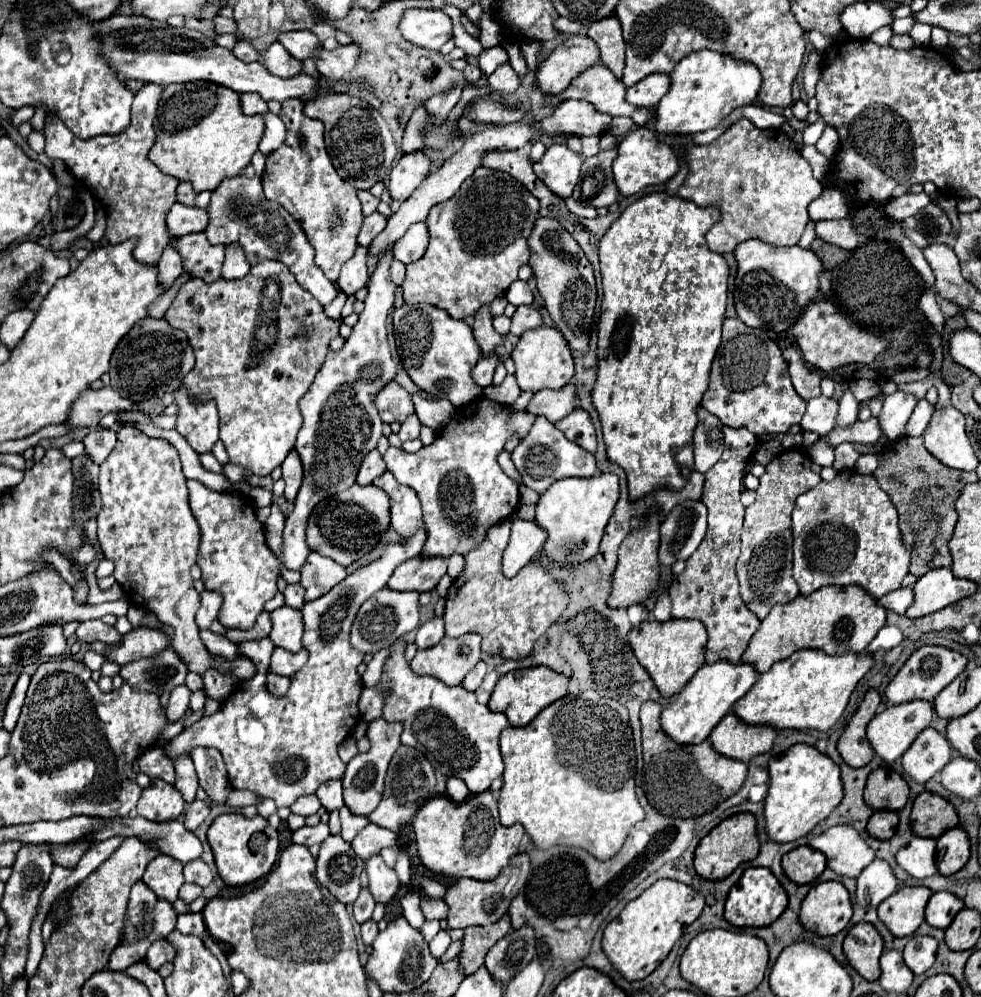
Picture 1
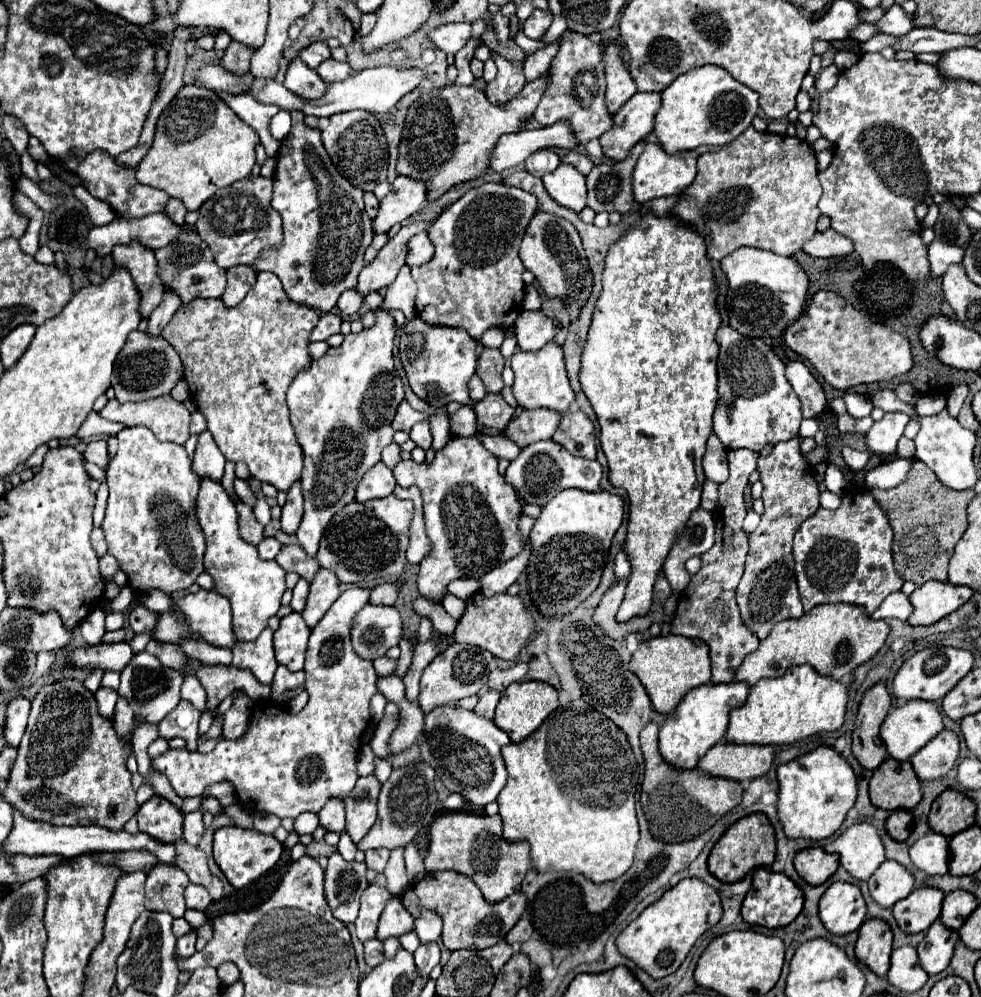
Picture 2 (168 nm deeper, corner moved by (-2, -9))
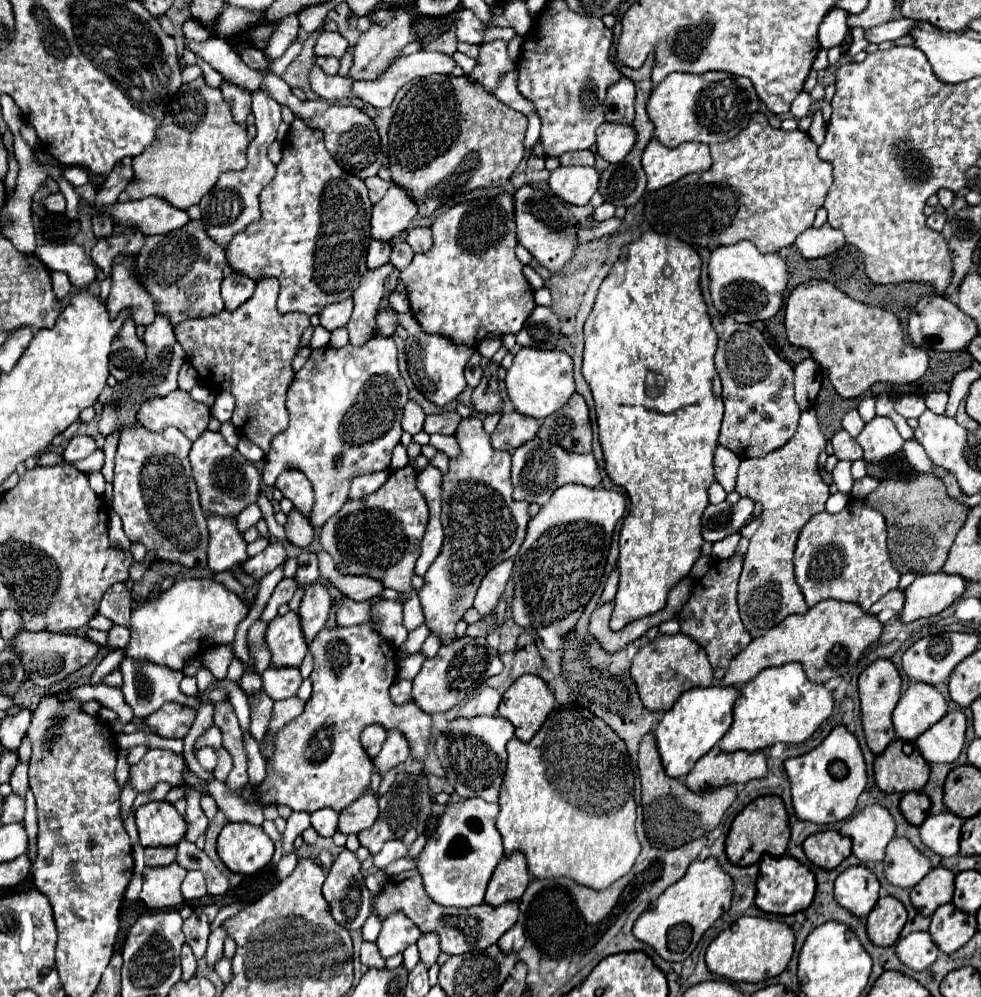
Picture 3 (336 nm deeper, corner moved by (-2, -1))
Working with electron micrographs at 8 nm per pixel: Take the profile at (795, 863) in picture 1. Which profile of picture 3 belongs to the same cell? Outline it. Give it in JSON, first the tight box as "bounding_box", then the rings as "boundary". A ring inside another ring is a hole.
{"bounding_box":[804,830,850,870],"boundary":[[[836,830],[818,832],[804,840],[804,854],[818,868],[832,870],[850,854],[850,840]]]}

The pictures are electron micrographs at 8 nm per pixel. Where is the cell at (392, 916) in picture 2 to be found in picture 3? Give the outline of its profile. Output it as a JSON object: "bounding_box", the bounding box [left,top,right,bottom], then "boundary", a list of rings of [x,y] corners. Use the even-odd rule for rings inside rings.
{"bounding_box":[376,912,420,958],"boundary":[[[394,912],[392,916],[388,914],[386,920],[382,922],[382,932],[376,944],[382,956],[390,958],[398,952],[404,952],[404,948],[408,944],[414,944],[418,936],[420,936],[420,928],[404,912]]]}

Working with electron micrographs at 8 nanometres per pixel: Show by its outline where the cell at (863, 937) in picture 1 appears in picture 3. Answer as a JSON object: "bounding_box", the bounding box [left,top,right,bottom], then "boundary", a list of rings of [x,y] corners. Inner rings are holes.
{"bounding_box":[866,896,906,948],"boundary":[[[892,896],[880,898],[872,908],[872,912],[868,914],[866,924],[868,938],[874,946],[888,948],[898,940],[898,934],[904,928],[904,924],[906,924],[904,906]]]}

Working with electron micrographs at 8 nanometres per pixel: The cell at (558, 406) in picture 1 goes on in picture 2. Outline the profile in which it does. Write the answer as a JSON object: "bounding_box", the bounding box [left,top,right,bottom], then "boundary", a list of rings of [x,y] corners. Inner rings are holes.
{"bounding_box":[504,408,562,448],"boundary":[[[546,408],[524,410],[520,416],[512,418],[504,428],[504,436],[512,440],[518,448],[526,448],[538,440],[550,440],[562,414]]]}

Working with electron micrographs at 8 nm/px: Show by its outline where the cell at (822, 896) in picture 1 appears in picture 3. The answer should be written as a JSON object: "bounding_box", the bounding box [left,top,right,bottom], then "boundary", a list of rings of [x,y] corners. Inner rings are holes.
{"bounding_box":[834,866,878,916],"boundary":[[[864,866],[846,868],[834,882],[834,900],[852,916],[868,916],[878,900],[878,880]]]}

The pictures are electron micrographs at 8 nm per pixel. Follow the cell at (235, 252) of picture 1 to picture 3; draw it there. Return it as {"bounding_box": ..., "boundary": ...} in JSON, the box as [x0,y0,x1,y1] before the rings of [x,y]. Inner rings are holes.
{"bounding_box":[222,272,254,310],"boundary":[[[232,272],[222,282],[222,298],[226,310],[236,310],[240,304],[244,304],[254,292],[254,280],[248,278],[242,272]]]}

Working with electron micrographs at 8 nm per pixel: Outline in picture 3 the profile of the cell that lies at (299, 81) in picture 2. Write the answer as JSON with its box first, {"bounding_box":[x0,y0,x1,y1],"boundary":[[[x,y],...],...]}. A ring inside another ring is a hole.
{"bounding_box":[308,64,350,102],"boundary":[[[312,64],[310,72],[308,72],[308,82],[312,86],[312,90],[328,100],[328,102],[336,102],[336,100],[342,100],[342,98],[348,98],[350,96],[350,76],[342,78],[342,76],[328,76],[324,74],[322,68],[318,68],[318,64]]]}

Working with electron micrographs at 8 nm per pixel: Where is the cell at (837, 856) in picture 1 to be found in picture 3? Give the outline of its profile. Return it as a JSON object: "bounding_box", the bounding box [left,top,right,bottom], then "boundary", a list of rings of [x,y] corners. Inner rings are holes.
{"bounding_box":[840,806,894,862],"boundary":[[[866,806],[856,816],[848,818],[840,834],[852,840],[852,854],[862,862],[880,862],[884,848],[894,838],[894,820],[884,806]]]}

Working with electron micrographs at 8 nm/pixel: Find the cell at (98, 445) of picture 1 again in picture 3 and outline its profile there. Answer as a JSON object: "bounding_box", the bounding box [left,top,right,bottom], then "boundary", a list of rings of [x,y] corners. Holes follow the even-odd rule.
{"bounding_box":[63,436,96,463],"boundary":[[[74,436],[64,449],[63,457],[69,463],[87,458],[96,450],[96,440],[90,436]]]}

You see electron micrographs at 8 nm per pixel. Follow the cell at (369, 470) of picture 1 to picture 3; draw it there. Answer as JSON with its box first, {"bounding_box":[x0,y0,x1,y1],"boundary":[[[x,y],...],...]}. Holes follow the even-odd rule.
{"bounding_box":[348,468,392,500],"boundary":[[[386,468],[386,470],[378,470],[378,472],[372,472],[372,474],[362,474],[362,476],[354,478],[348,496],[352,500],[358,500],[358,498],[364,498],[364,496],[376,492],[390,478],[390,474],[392,474],[392,470]]]}

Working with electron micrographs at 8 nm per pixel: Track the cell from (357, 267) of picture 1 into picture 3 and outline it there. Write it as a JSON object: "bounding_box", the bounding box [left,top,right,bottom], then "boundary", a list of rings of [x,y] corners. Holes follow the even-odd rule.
{"bounding_box":[320,298,352,330],"boundary":[[[346,298],[338,304],[330,304],[320,312],[320,322],[326,330],[334,330],[340,326],[346,326],[352,314],[352,298]]]}

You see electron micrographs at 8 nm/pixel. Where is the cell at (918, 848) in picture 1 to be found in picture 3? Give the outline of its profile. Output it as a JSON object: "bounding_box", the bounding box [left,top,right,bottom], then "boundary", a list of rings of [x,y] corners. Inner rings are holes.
{"bounding_box":[920,812,964,858],"boundary":[[[950,812],[930,816],[920,824],[922,844],[926,848],[930,848],[934,854],[938,854],[942,858],[950,858],[950,856],[958,854],[956,840],[960,836],[962,824],[964,824],[964,820]]]}

